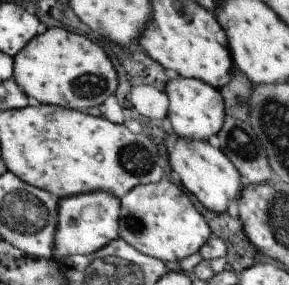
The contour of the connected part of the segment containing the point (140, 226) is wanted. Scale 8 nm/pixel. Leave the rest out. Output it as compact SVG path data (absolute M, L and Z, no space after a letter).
M170 179L136 186L121 198L119 237L123 238L132 248L136 248L138 252L142 252L142 254L164 262L176 261L179 263L180 260L198 253L212 235L210 226L208 226L204 216L196 210L188 194L178 188L176 184L170 182Z

